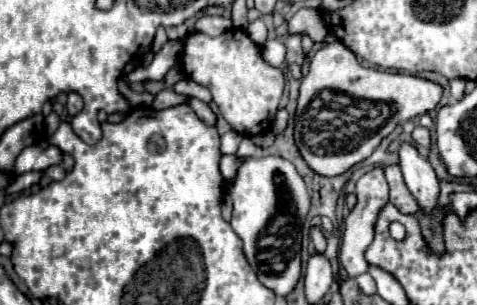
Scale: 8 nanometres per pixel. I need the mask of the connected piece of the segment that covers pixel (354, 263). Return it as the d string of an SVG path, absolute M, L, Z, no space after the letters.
M376 167L376 169L368 171L368 173L364 173L356 181L356 197L358 197L358 203L356 203L356 207L350 211L350 215L344 221L344 233L342 233L342 245L340 245L340 265L346 269L348 277L362 275L370 267L368 261L364 259L364 251L372 243L376 215L388 203L388 183L386 183L386 177L384 177L384 169Z

